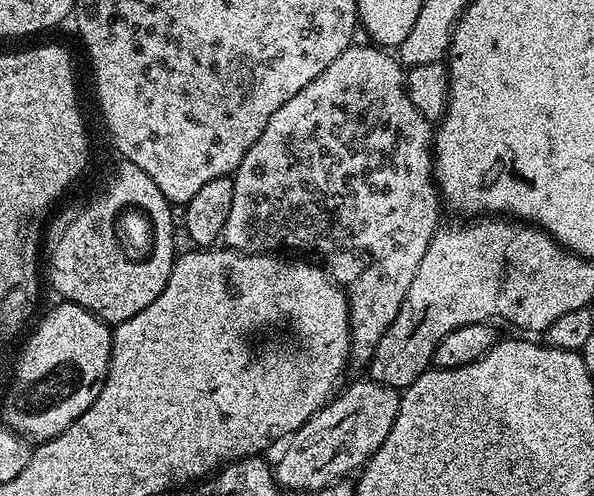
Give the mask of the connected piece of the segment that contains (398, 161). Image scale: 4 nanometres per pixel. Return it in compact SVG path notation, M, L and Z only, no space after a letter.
M351 45L316 77L292 101L284 101L268 125L264 125L264 133L256 137L256 145L244 153L244 161L234 170L234 192L232 193L232 209L228 209L228 221L222 230L221 242L229 250L240 251L244 255L265 255L267 253L306 253L311 251L324 264L324 269L330 278L338 284L341 290L346 292L346 303L350 307L350 358L356 364L369 364L374 346L388 333L388 325L396 321L396 313L400 313L400 305L408 293L408 285L412 285L412 277L416 277L416 269L420 269L420 261L424 261L424 253L432 241L435 231L440 226L438 220L438 207L440 208L440 196L434 182L434 161L432 158L432 144L434 142L434 131L431 120L425 119L412 105L412 101L406 92L406 71L398 61L397 54L383 49L377 45L365 45L358 47Z

